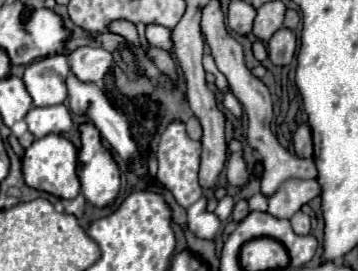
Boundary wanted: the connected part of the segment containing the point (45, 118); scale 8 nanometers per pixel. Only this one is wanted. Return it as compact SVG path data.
M65 105L33 107L25 117L29 131L35 137L45 137L49 133L67 133L73 129L71 113Z

